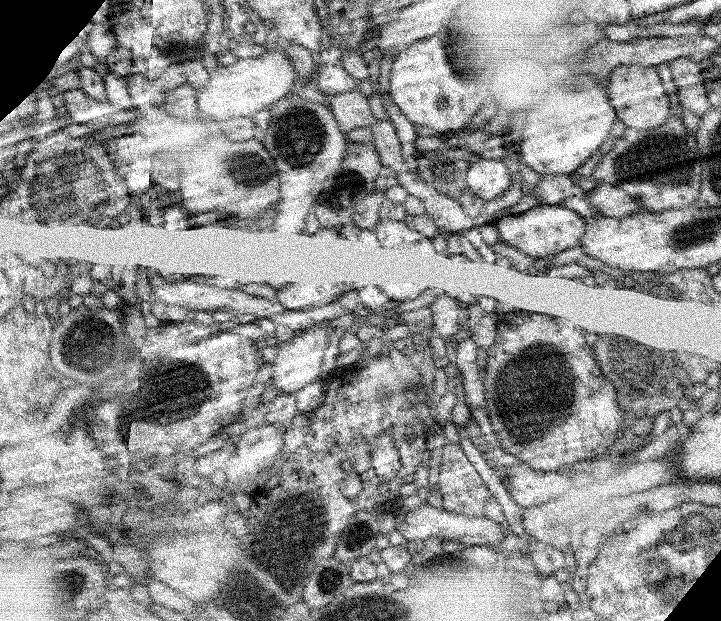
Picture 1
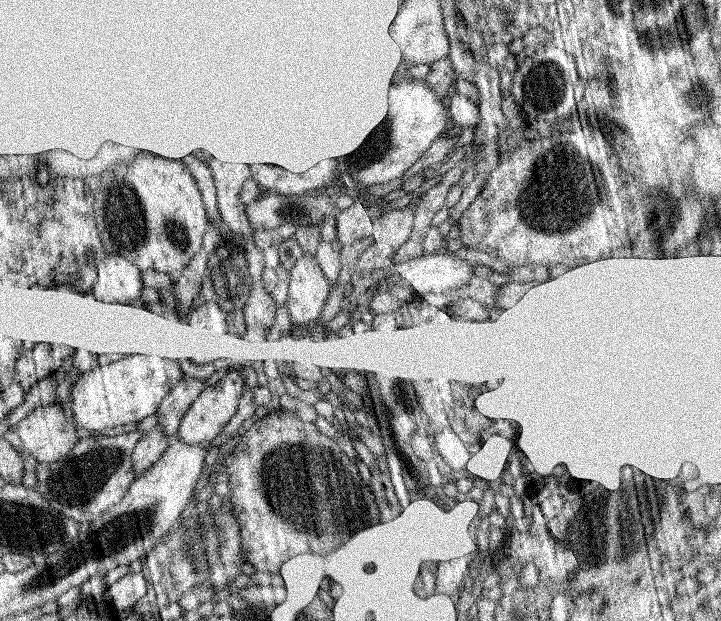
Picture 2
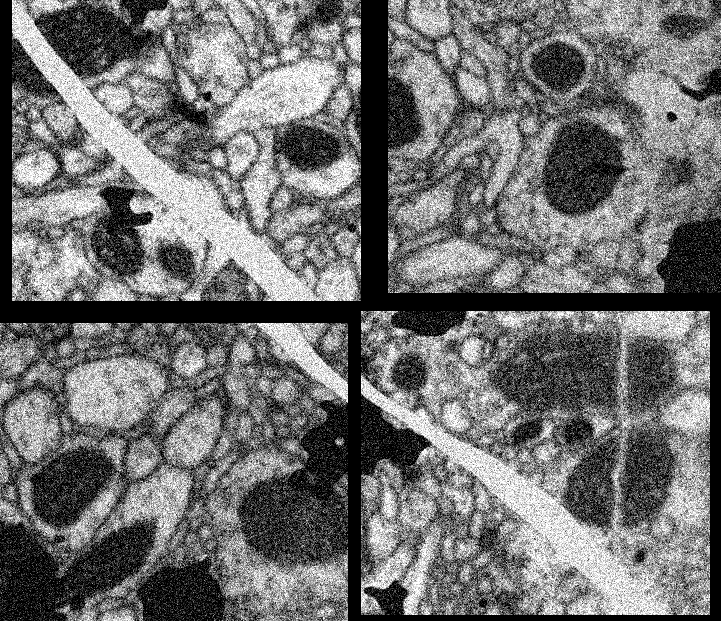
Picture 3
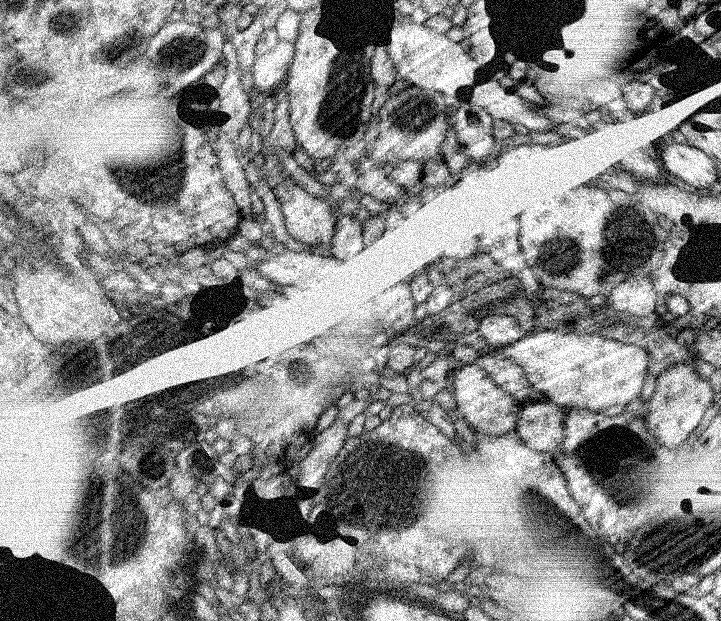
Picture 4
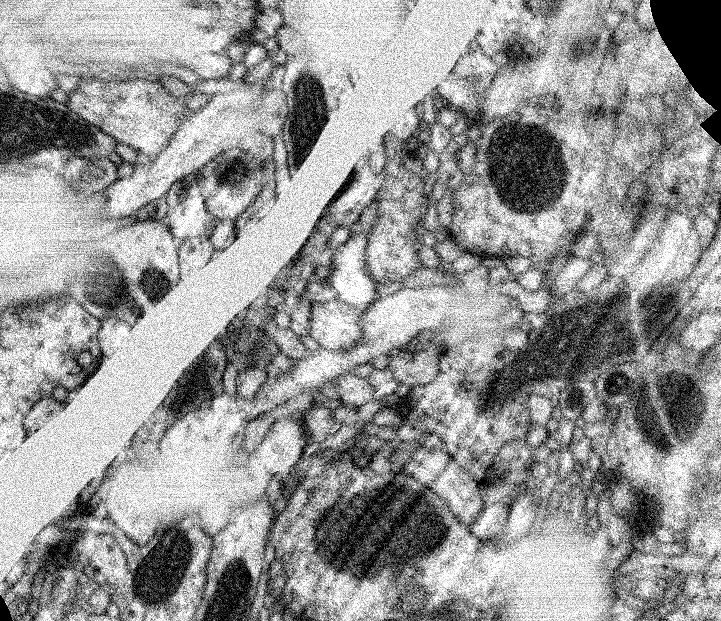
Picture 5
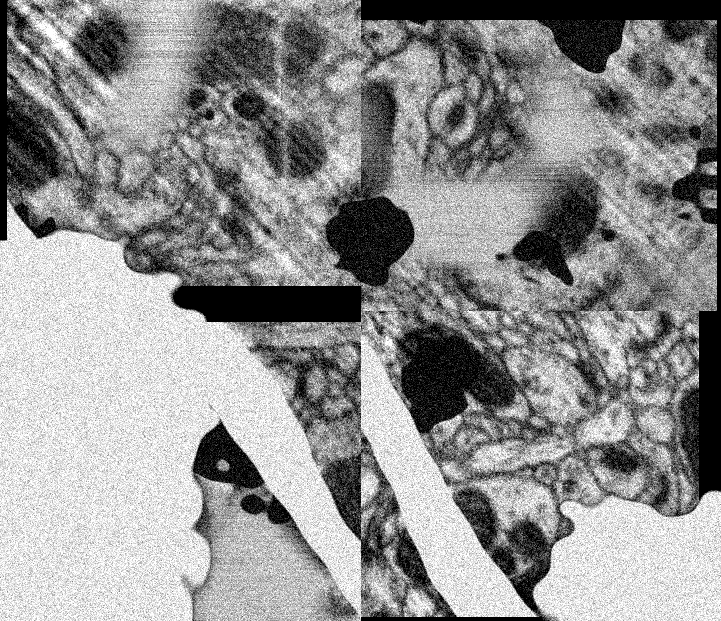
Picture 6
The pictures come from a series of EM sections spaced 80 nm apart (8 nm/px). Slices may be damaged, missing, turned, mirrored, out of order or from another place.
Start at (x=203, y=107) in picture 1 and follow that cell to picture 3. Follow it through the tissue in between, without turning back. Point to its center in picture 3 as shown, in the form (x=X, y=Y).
(x=292, y=92)

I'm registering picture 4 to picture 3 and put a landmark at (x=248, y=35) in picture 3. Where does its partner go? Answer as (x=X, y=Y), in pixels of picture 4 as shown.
(x=464, y=0)

